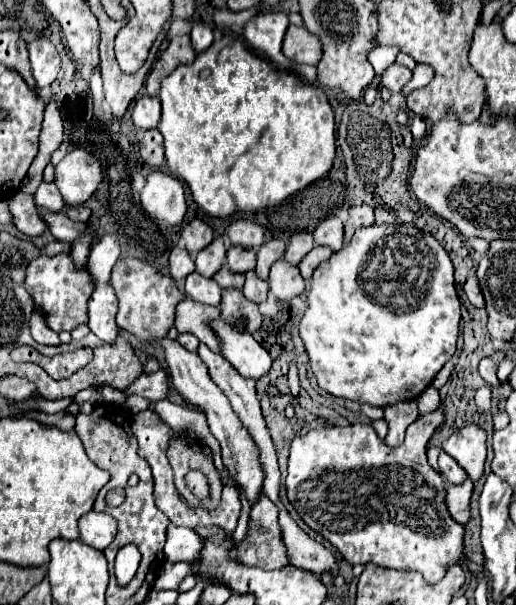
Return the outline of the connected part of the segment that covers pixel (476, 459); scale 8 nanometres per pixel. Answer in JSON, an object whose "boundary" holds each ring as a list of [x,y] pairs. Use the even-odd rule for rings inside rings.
{"boundary":[[[469,424],[459,432],[451,434],[449,440],[443,442],[443,450],[459,462],[459,466],[469,474],[473,482],[479,480],[483,474],[483,464],[487,454],[485,440],[487,440],[485,430],[481,430],[475,424]]]}

